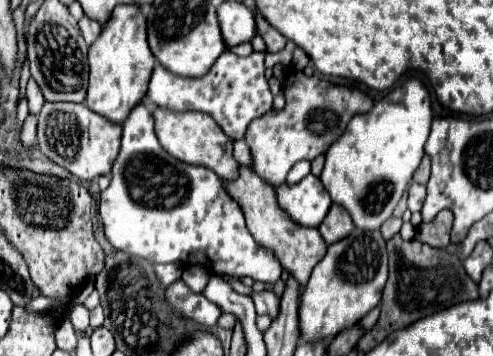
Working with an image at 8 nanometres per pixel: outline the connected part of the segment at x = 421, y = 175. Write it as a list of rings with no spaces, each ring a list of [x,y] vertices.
[[[425,156],[425,158],[423,158],[423,162],[421,162],[421,166],[417,168],[417,172],[415,172],[413,180],[415,180],[415,182],[419,182],[419,184],[427,184],[429,174],[431,174],[431,158],[429,158],[429,156]]]

